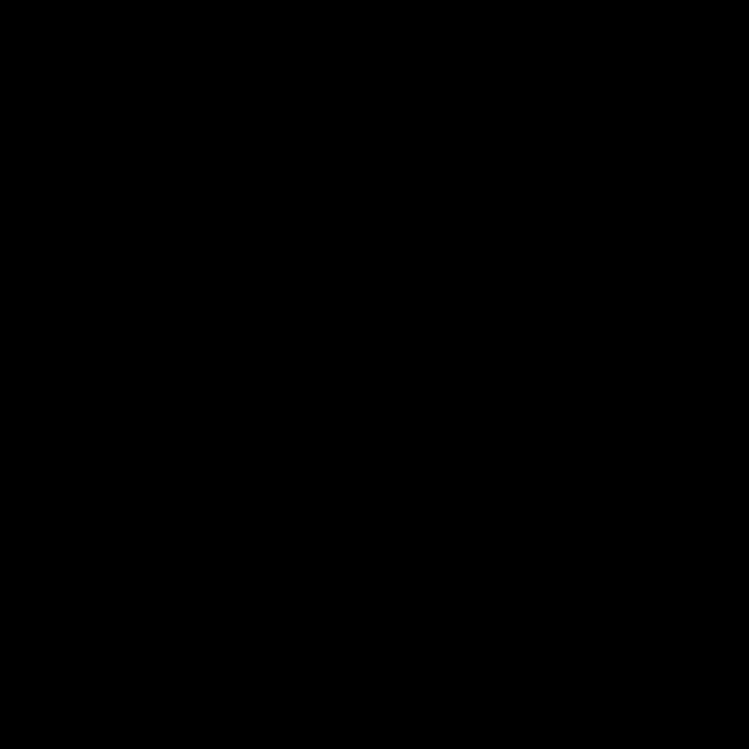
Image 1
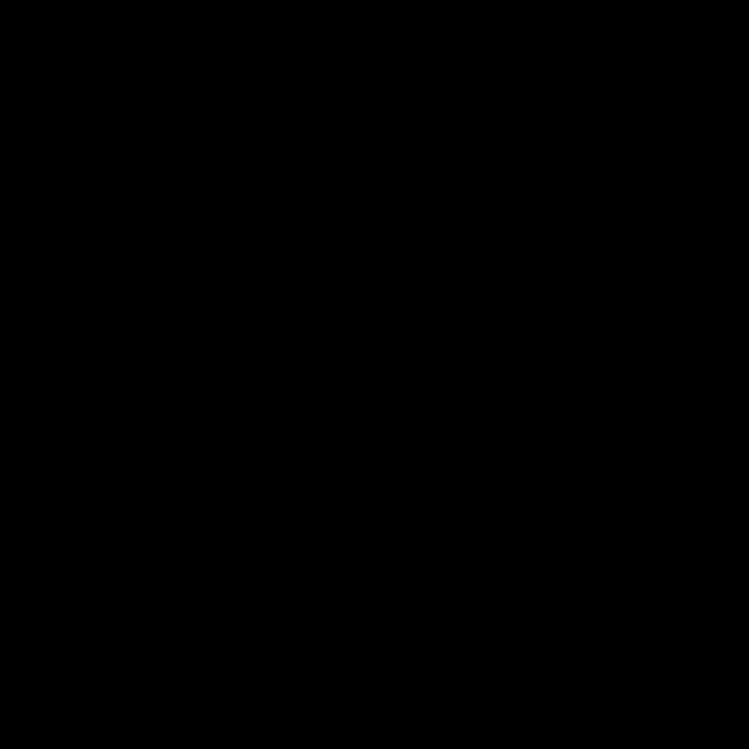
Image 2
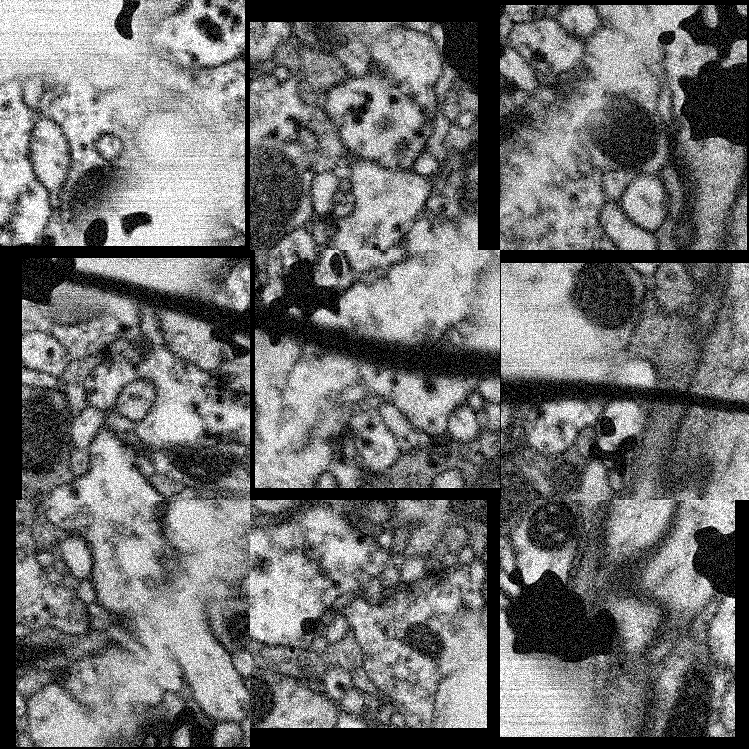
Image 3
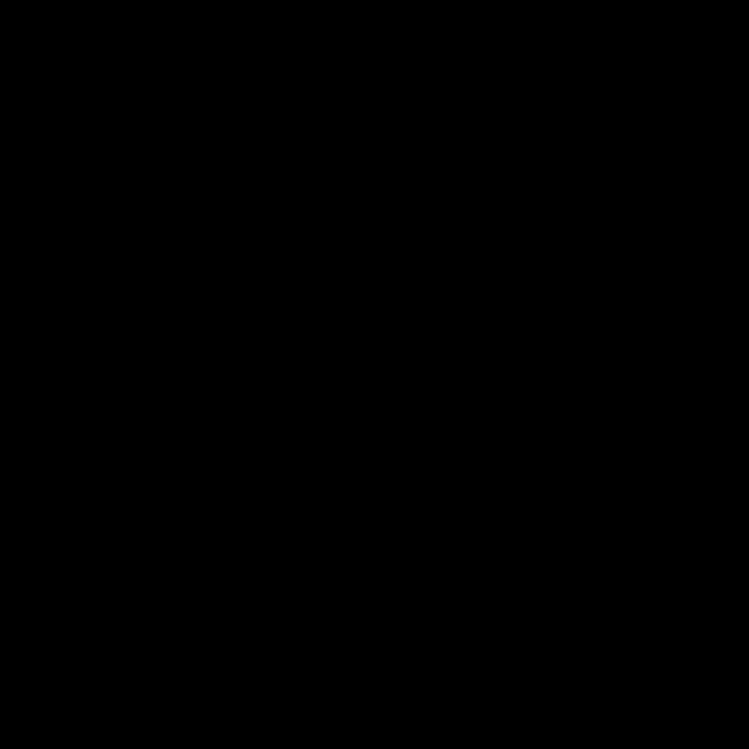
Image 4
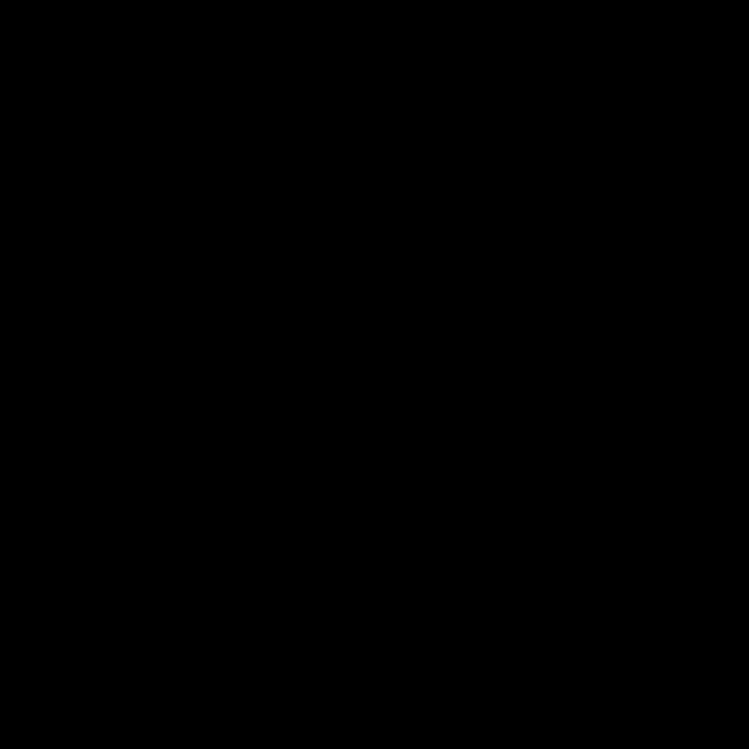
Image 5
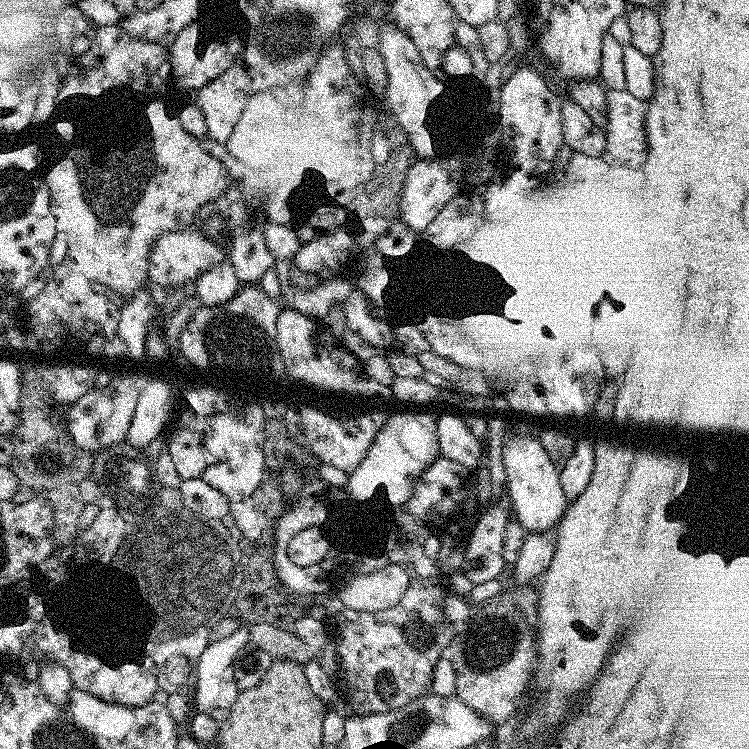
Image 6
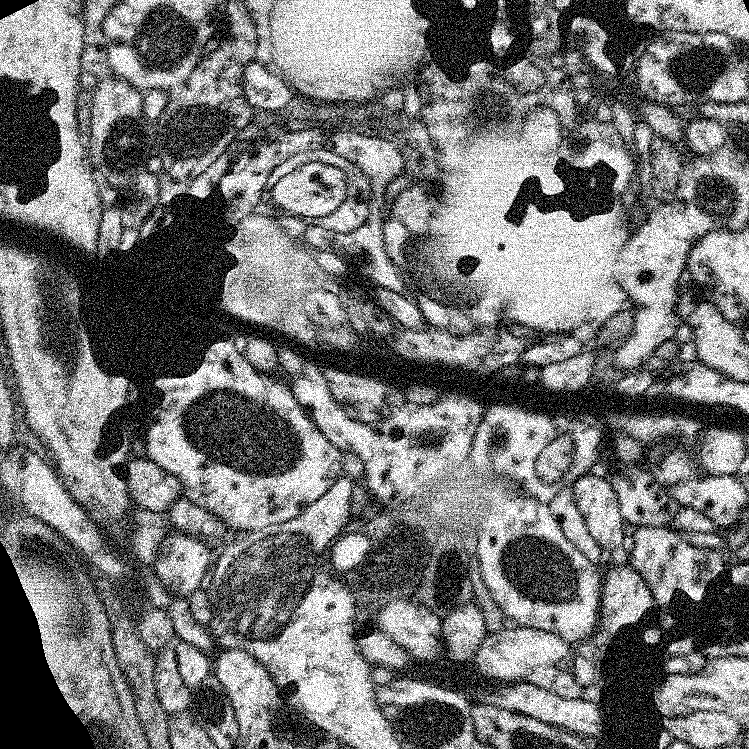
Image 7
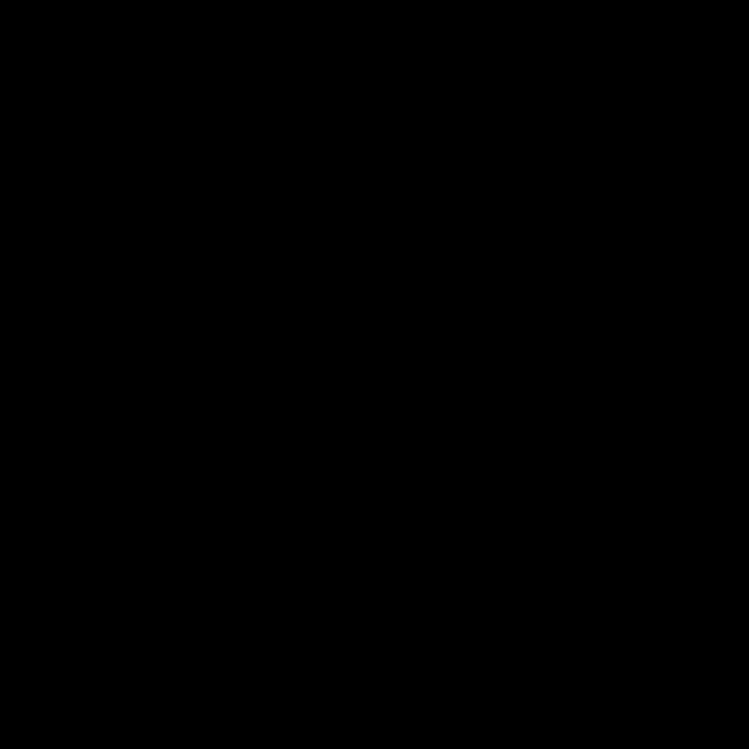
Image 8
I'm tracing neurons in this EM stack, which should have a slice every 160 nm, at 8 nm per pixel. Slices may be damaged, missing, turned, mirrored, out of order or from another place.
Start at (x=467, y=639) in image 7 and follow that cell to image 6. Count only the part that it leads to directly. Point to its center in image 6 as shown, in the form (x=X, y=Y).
(x=494, y=39)

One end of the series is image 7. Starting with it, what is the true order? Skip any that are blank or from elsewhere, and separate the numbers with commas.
7, 6, 3

